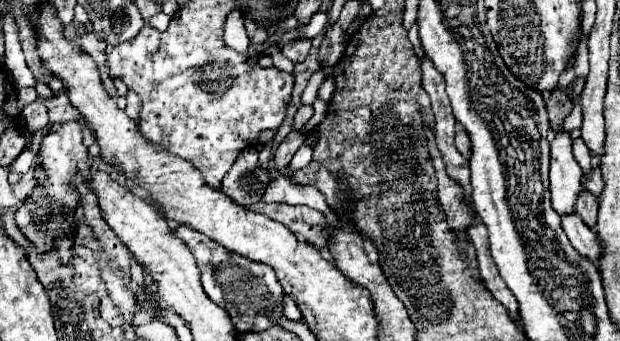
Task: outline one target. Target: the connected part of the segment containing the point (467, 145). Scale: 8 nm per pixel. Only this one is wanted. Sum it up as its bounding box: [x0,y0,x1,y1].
[455,122,471,160]

